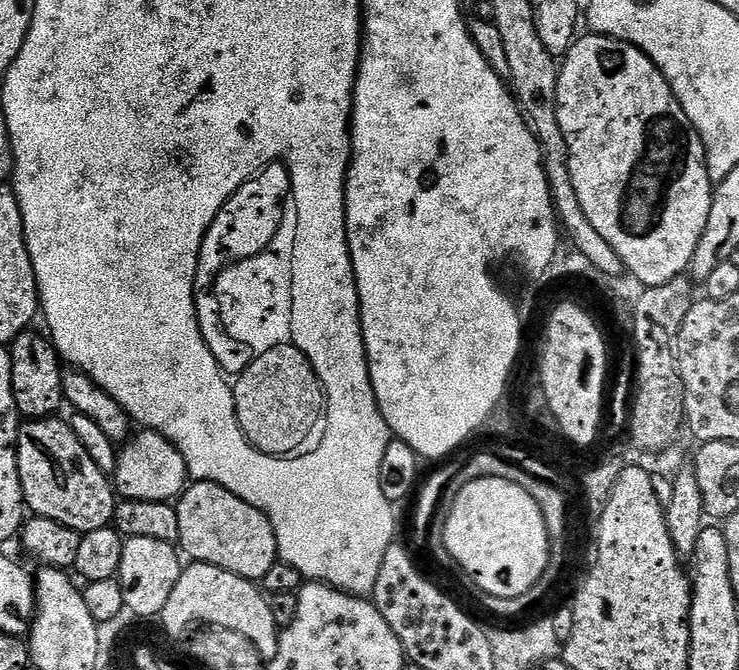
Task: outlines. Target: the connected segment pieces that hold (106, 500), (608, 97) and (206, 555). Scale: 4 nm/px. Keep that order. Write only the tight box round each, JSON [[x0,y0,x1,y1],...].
[[16,419,118,534],[556,35,714,288],[174,480,278,582]]

